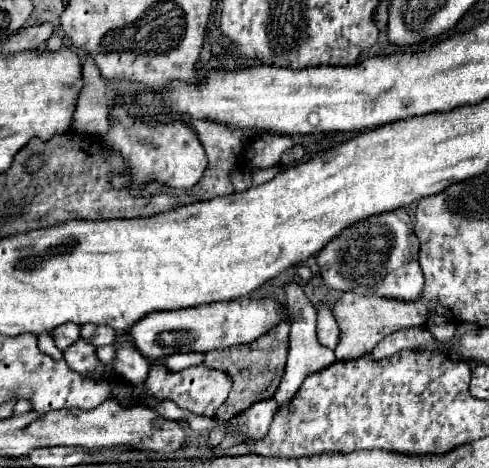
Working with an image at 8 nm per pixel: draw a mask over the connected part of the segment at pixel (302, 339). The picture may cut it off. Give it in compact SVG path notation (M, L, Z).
M290 282L290 284L286 284L284 292L286 292L288 304L292 304L292 308L296 308L296 312L300 312L300 316L296 316L296 320L292 320L292 324L290 324L290 350L288 350L286 372L284 372L282 382L280 382L280 386L278 386L276 394L274 394L274 398L276 398L276 402L278 402L280 406L286 404L286 402L290 402L290 398L296 396L298 388L302 386L302 382L304 382L310 374L314 374L314 372L318 372L318 370L324 370L324 368L328 368L330 364L336 362L334 352L328 350L328 348L324 348L324 346L318 342L318 338L316 338L316 308L314 308L314 304L306 298L304 290L302 290L298 284Z

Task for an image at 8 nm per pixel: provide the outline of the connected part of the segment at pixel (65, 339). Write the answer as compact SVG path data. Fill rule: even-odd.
M62 324L52 332L52 338L56 342L58 350L66 350L70 344L74 344L80 338L80 326L76 324Z

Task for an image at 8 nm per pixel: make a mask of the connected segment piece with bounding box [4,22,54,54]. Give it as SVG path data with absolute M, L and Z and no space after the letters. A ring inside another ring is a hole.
M42 22L42 24L36 24L36 26L28 26L28 28L20 30L18 34L10 36L10 40L4 44L4 54L36 50L52 36L52 30L54 30L52 22Z

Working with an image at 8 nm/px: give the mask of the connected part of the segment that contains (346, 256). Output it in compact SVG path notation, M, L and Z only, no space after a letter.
M396 208L396 212L382 212L368 220L358 220L342 230L316 254L316 262L320 266L320 276L334 290L394 296L396 300L418 300L424 276L416 252L418 240L410 216L404 208Z

